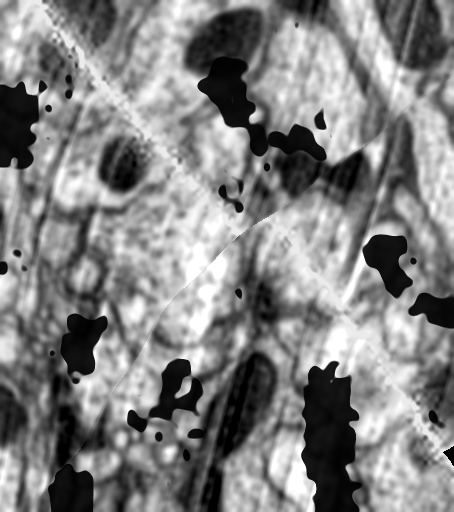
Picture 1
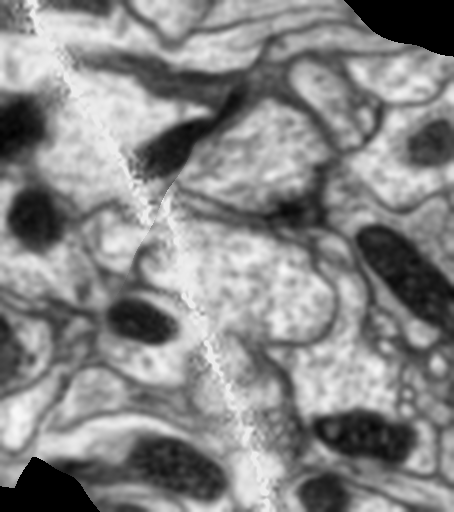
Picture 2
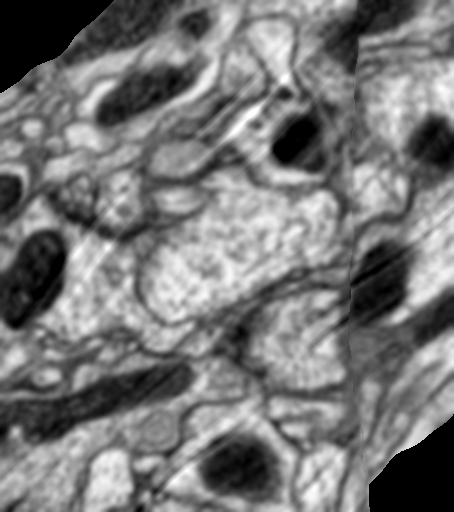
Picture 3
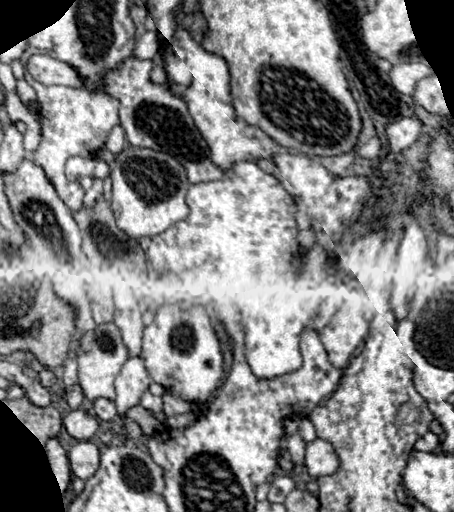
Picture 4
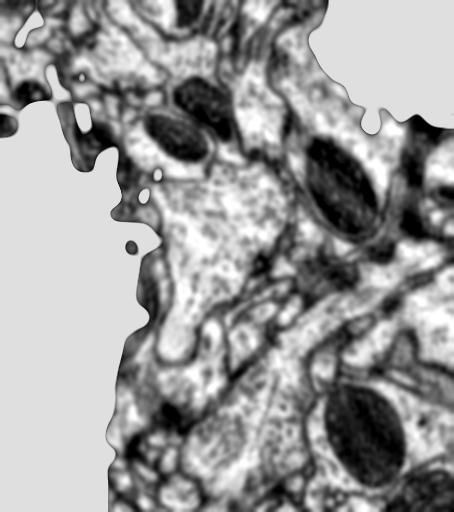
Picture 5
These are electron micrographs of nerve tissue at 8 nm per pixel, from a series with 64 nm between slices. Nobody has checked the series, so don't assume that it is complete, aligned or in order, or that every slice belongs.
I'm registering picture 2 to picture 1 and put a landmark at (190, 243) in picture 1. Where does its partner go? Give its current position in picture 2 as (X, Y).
(210, 259)

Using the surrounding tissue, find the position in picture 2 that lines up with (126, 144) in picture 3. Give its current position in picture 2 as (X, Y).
(224, 441)

